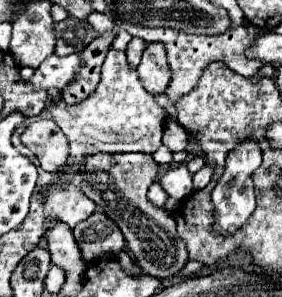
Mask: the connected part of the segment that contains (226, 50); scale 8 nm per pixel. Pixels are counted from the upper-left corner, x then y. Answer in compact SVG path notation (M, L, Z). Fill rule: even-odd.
M117 20L117 26L127 30L131 36L137 36L137 38L143 38L147 42L163 42L167 46L167 56L169 56L169 66L171 66L171 82L165 90L167 98L177 104L181 96L189 94L189 90L193 90L203 74L203 70L207 68L207 64L219 60L219 62L225 62L233 72L241 74L241 76L253 76L257 74L257 70L263 66L261 62L257 60L249 60L245 58L245 48L249 44L253 44L253 38L265 34L263 30L255 28L255 26L239 26L239 28L229 28L225 34L217 34L217 36L197 36L197 34L187 34L187 32L181 32L181 30L169 30L169 28L145 28L145 26L133 26L133 24L125 24L121 20Z

